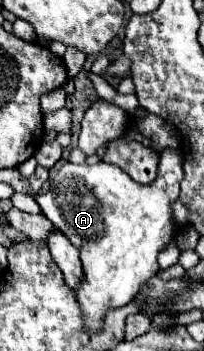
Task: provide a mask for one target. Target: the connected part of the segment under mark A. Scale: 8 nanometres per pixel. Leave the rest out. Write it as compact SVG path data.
M173 149L163 151L157 177L149 185L131 181L131 177L125 175L125 171L103 161L95 165L65 163L51 179L49 191L45 195L35 197L35 201L41 205L41 213L81 251L85 281L75 289L75 295L83 309L83 321L89 331L97 331L101 327L103 315L109 309L117 309L131 303L131 299L139 293L141 285L159 271L157 255L175 235L171 203L175 203L179 197L179 183L183 179L181 161L183 157L179 151Z

